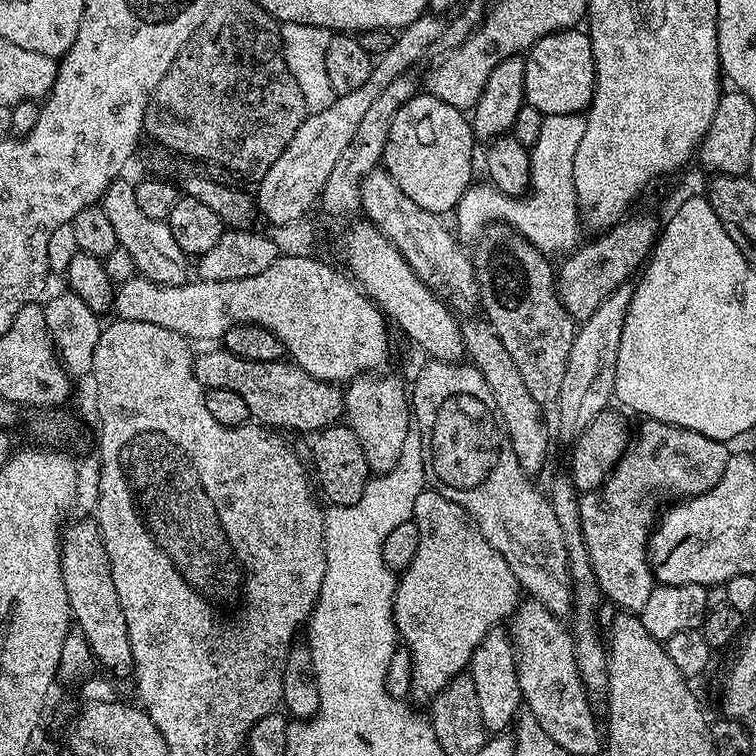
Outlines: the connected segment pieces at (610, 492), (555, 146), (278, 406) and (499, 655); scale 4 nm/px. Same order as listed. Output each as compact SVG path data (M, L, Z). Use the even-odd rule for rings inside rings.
M647 418L641 419L639 423L640 429L637 432L635 429L634 439L629 443L624 457L616 463L612 475L600 487L580 496L582 534L596 575L596 584L607 599L609 596L617 604L617 609L633 614L639 614L642 606L646 606L654 587L650 537L658 511L656 512L656 504L652 501L652 492L673 492L674 495L680 496L676 498L691 498L709 492L714 486L718 486L730 455L729 445L725 441L706 438L706 434L698 434L694 430Z
M579 112L546 116L542 122L542 131L538 134L538 142L534 142L530 150L532 183L528 191L523 196L507 196L496 191L491 183L473 183L462 194L454 209L456 224L461 232L459 235L476 238L489 224L499 222L509 224L514 231L525 236L539 252L571 253L582 240L580 203L574 190L574 153L585 131L586 122Z
M212 346L209 352L204 352L195 357L194 367L198 382L204 389L217 388L218 390L234 390L246 402L248 415L253 421L259 422L273 430L293 428L296 432L315 434L321 428L331 428L337 423L336 419L344 416L344 394L337 385L314 378L289 362L287 359L271 360L270 362L254 362L246 358L238 358L223 346Z
M507 627L491 628L486 638L482 638L482 642L472 655L470 675L474 682L474 690L478 690L478 706L482 706L484 727L492 734L507 733L521 711L519 708L522 708L516 673L516 650Z

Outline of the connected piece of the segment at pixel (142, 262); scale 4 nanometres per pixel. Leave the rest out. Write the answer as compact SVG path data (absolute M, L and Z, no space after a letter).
M121 178L109 186L104 192L104 199L102 207L107 218L113 223L114 232L118 235L119 247L128 250L128 253L133 258L135 271L144 277L145 280L154 281L155 284L160 285L180 285L187 283L188 276L186 276L186 263L188 257L185 255L178 242L174 240L174 234L170 233L170 228L167 221L162 221L154 218L149 218L138 207L136 197L134 197L133 183L127 184L127 179Z

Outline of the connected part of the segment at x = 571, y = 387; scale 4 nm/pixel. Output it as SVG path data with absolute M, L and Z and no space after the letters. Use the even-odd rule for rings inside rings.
M633 285L618 286L590 318L576 329L574 346L566 362L566 378L562 378L562 390L558 401L560 408L560 432L569 438L583 434L586 426L594 422L600 412L613 403L616 390L616 367L618 366L618 342L622 342L622 326L626 322L626 310L630 310Z

